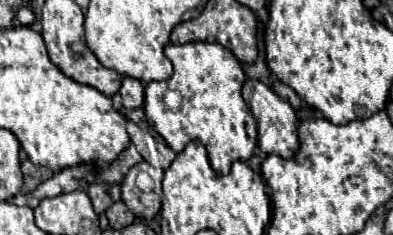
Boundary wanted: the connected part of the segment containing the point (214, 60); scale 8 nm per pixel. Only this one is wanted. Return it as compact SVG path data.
M192 41L184 45L168 43L164 47L164 55L172 61L174 73L168 81L154 81L146 85L146 119L176 153L180 153L190 141L204 143L212 169L220 175L228 175L234 161L248 161L252 157L258 137L256 119L242 99L242 83L246 75L240 61L220 43L208 41Z

